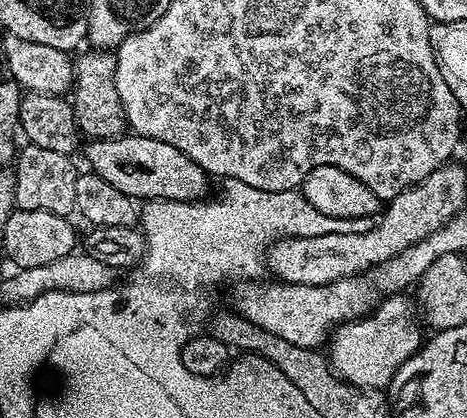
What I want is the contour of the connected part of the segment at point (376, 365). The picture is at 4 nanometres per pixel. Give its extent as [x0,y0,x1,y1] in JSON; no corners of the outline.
[329,292,424,391]

